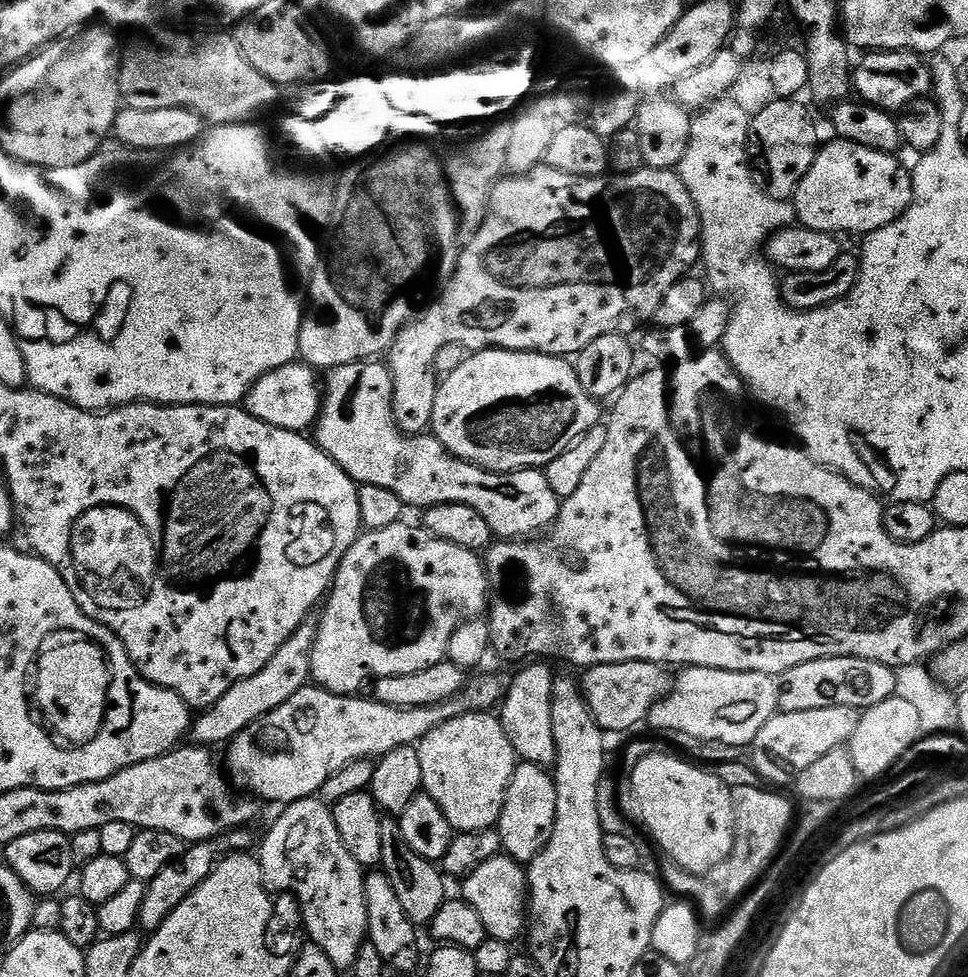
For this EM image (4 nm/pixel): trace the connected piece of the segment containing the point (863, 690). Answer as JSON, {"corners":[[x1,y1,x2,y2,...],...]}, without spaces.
{"corners":[[853,656,802,662,802,666,794,666,778,677,779,711,798,714,798,710,822,710,829,706,850,706,857,710,878,706,878,702,886,702,886,698,897,695,896,676,895,668]]}

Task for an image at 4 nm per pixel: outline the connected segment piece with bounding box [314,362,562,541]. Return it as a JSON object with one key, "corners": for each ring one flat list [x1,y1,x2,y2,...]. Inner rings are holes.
{"corners":[[361,362,359,364,347,364,346,366,338,366,331,369,327,373,328,377,323,377,322,380,322,399,320,401,320,416,316,419,314,425,315,444,325,452,330,459,338,466,342,466,342,470,351,478,355,480,357,485,372,485,384,486,386,490,392,490,394,494,398,494,398,498,403,500,405,505,412,504,417,510,425,508,432,508,436,504,465,504,474,510,478,510,478,514,482,514,482,518,486,518,486,526,490,526,493,537,499,538,501,541,505,540,519,540,523,541,525,538,532,538,535,532,543,533,545,530,551,529,552,525,556,523,556,515,560,512,562,503,561,497,554,494,554,490,550,490,550,482,546,482,546,478,541,469,526,468,522,471,514,472,490,472,484,468,480,468,475,464,467,463,464,460,457,459,452,453,448,453,442,446,439,440,431,438,429,435,421,434,419,436,407,436,396,425,396,419,393,414,392,406,392,374,388,370,387,363,384,362]]}

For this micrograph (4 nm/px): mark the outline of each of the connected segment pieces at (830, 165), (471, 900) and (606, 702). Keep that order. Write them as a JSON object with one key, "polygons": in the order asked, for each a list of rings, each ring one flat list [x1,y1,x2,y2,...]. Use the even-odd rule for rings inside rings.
{"polygons":[[[833,139,833,144,828,144,819,149,814,158,814,166,802,178,794,197,796,220,810,230,822,230,833,234,840,232,860,232,867,234,890,226,912,204,912,177,909,169,903,168,896,161,897,157,890,152,870,150,866,146,858,146,849,140]],[[503,854,490,858,490,862,482,862,478,870,463,877,464,892,462,899,467,902,478,918,482,918,482,926,486,926,489,937,501,940,510,945,526,932,526,913,530,903,528,899,528,877,525,869,509,856]],[[635,660,634,662,614,662,606,666,594,666,583,673,582,693,588,703,596,725,605,733,631,733,631,728,643,725,650,710,670,691,669,669,662,664,651,664]]]}

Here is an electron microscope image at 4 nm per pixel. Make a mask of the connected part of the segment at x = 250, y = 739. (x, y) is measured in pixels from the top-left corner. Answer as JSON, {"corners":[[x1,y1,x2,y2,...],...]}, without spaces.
{"corners":[[480,676,477,680,469,679,459,694,441,704,431,704,422,708,395,708,379,704,374,698,363,700,363,695,360,694,339,696,333,692,327,692,325,688,309,686,298,690,298,694,290,698,290,702,282,702,278,710,270,710,266,718,258,718,254,726,246,726,242,734,232,739,231,744,226,748,228,752,226,772,231,783,235,787,237,784,238,787,245,788,248,791,245,793,261,801,264,799,272,804,287,806,296,800,315,797,326,782,326,778,338,774,338,770,342,770,342,766,350,766,350,762,379,758,390,754,390,750,398,750,407,744,419,745,420,739,430,734,430,730,454,718,465,716,468,712,491,713,501,703,505,691,505,685,503,683,500,685,498,677]]}

